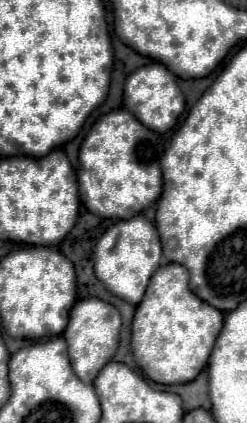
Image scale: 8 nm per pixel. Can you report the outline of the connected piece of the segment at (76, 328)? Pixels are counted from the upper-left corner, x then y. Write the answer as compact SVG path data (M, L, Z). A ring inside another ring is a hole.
M84 298L84 300L78 300L76 306L72 306L70 322L68 322L62 336L68 342L72 370L82 382L92 384L96 374L100 372L100 368L112 360L112 356L118 348L120 326L122 326L120 312L112 304L108 304L100 298Z

